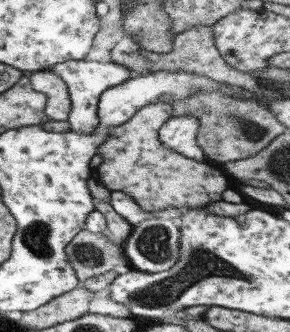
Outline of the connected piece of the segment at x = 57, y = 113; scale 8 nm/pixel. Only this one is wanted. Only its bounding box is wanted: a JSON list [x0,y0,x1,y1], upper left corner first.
[26,69,70,121]

